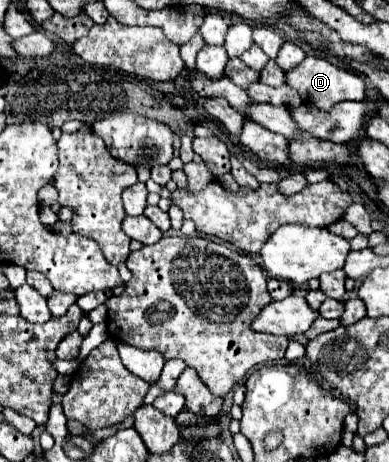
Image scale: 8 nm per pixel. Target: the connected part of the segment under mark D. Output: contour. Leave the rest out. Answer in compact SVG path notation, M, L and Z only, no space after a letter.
M306 56L296 68L286 72L286 84L292 86L304 102L314 104L318 108L332 108L334 104L344 100L364 100L364 80L346 68L334 66L326 58Z

